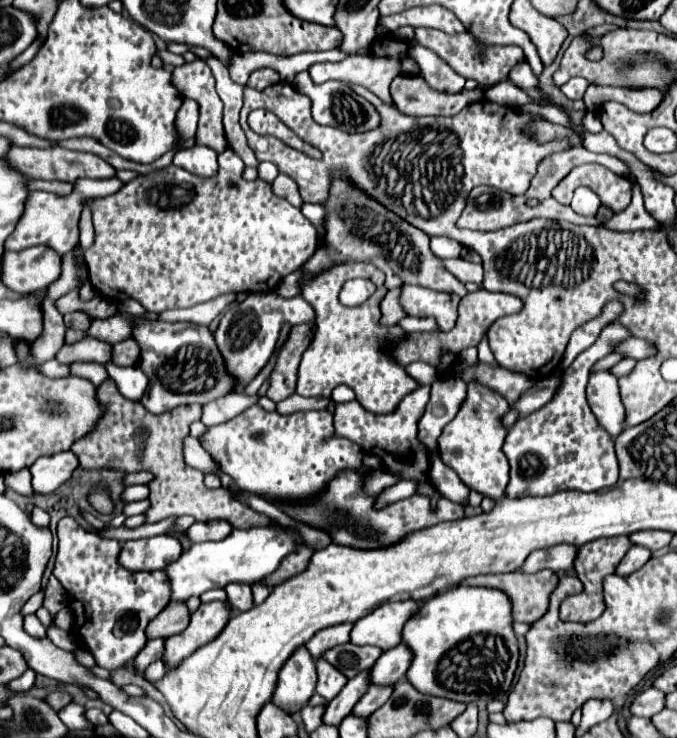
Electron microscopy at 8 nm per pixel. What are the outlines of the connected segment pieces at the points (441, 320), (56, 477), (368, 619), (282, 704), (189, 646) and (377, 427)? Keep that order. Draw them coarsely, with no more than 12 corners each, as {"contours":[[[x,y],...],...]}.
{"contours":[[[402,286],[408,316],[434,318],[442,332],[456,324],[456,294]],[[72,452],[44,456],[30,466],[36,494],[52,494],[76,470]],[[414,600],[388,602],[354,622],[350,642],[398,646],[404,622],[418,612]],[[302,646],[280,670],[272,702],[290,716],[316,692],[314,660]],[[200,604],[188,628],[164,642],[162,662],[176,668],[228,624],[230,606]],[[430,386],[390,414],[358,400],[336,404],[334,428],[438,502],[418,420]]]}

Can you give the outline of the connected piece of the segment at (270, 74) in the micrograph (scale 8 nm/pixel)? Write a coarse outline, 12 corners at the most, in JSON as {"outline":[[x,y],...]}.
{"outline":[[258,68],[250,74],[246,86],[254,90],[280,82],[276,70]]}

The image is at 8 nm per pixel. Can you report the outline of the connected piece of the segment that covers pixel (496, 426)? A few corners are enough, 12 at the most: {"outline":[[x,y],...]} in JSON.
{"outline":[[472,380],[440,456],[492,500],[508,484],[508,402]]}

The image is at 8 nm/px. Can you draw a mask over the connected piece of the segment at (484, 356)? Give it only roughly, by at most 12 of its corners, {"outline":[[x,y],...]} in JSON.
{"outline":[[486,336],[478,346],[480,362],[496,366],[496,358],[488,348]]}

